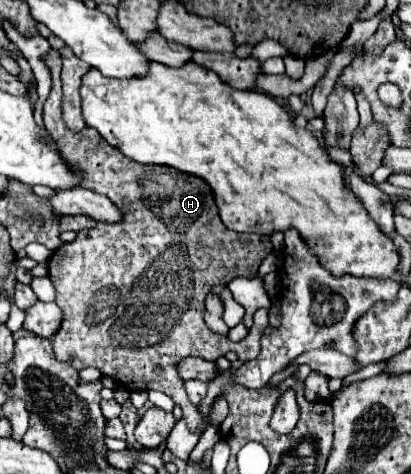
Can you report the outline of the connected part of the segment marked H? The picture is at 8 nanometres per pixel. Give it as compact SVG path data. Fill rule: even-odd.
M52 50L44 56L44 60L52 70L52 90L44 104L46 130L54 138L54 144L58 144L62 160L66 160L66 164L70 164L70 168L78 172L78 176L82 176L82 186L108 196L122 212L122 222L118 224L96 222L94 228L84 228L82 232L78 232L78 238L74 242L62 244L58 250L54 250L52 258L48 260L48 278L56 288L54 302L64 312L64 320L58 332L50 338L54 356L62 362L72 364L76 370L88 366L98 368L104 376L116 378L118 382L132 390L160 390L168 394L174 400L174 404L178 404L184 410L184 420L190 424L190 428L200 430L202 418L198 416L198 408L188 400L184 392L184 382L176 372L176 362L186 356L218 360L228 350L236 352L238 360L242 362L258 356L260 338L268 326L268 310L258 308L248 336L242 342L232 344L228 342L226 336L214 334L206 326L204 300L214 284L228 284L228 280L234 278L234 270L232 266L226 270L226 262L262 262L272 252L270 236L228 230L220 220L214 192L202 178L180 172L170 166L138 164L124 156L122 152L118 152L118 148L108 144L94 128L86 126L82 132L70 132L62 122L60 112L62 98L60 52Z

